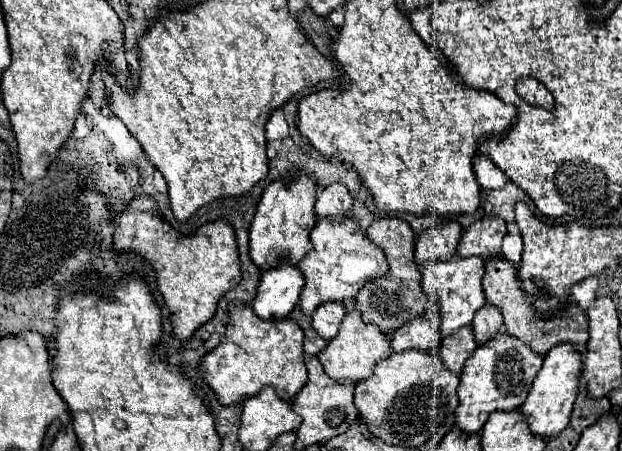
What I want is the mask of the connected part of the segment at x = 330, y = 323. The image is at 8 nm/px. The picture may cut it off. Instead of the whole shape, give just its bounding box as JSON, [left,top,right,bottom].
[313,302,345,340]

